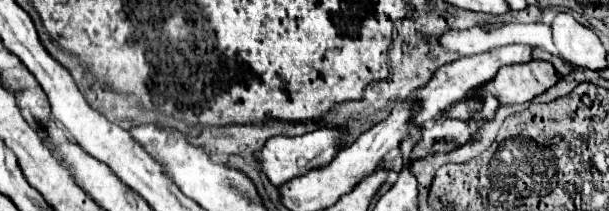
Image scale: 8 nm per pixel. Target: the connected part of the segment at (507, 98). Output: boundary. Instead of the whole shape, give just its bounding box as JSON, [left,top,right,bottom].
[475,61,559,105]

